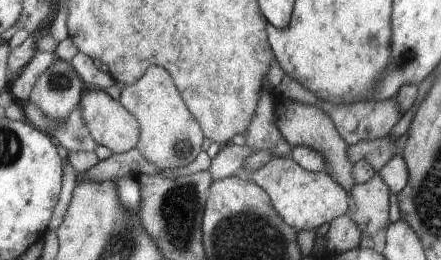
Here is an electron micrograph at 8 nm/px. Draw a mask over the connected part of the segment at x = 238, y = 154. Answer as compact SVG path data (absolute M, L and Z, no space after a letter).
M232 140L223 144L215 158L211 160L207 171L210 172L211 180L218 181L238 174L242 162L252 154L248 146L237 146Z

